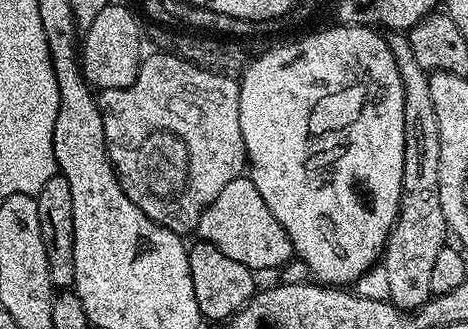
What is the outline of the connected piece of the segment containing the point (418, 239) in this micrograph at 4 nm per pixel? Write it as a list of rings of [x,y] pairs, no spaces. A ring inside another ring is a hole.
[[[390,31],[385,34],[388,47],[392,51],[392,57],[396,59],[396,67],[400,71],[400,79],[404,83],[404,179],[402,180],[402,198],[398,204],[398,218],[390,229],[390,234],[386,240],[385,250],[380,258],[380,263],[384,267],[384,272],[388,278],[388,295],[390,300],[397,309],[413,311],[421,307],[425,301],[429,301],[432,296],[432,267],[440,251],[448,244],[448,230],[444,211],[440,208],[440,122],[436,120],[436,106],[432,104],[432,87],[430,86],[430,73],[420,63],[416,63],[416,55],[412,55],[409,36],[402,31]]]

